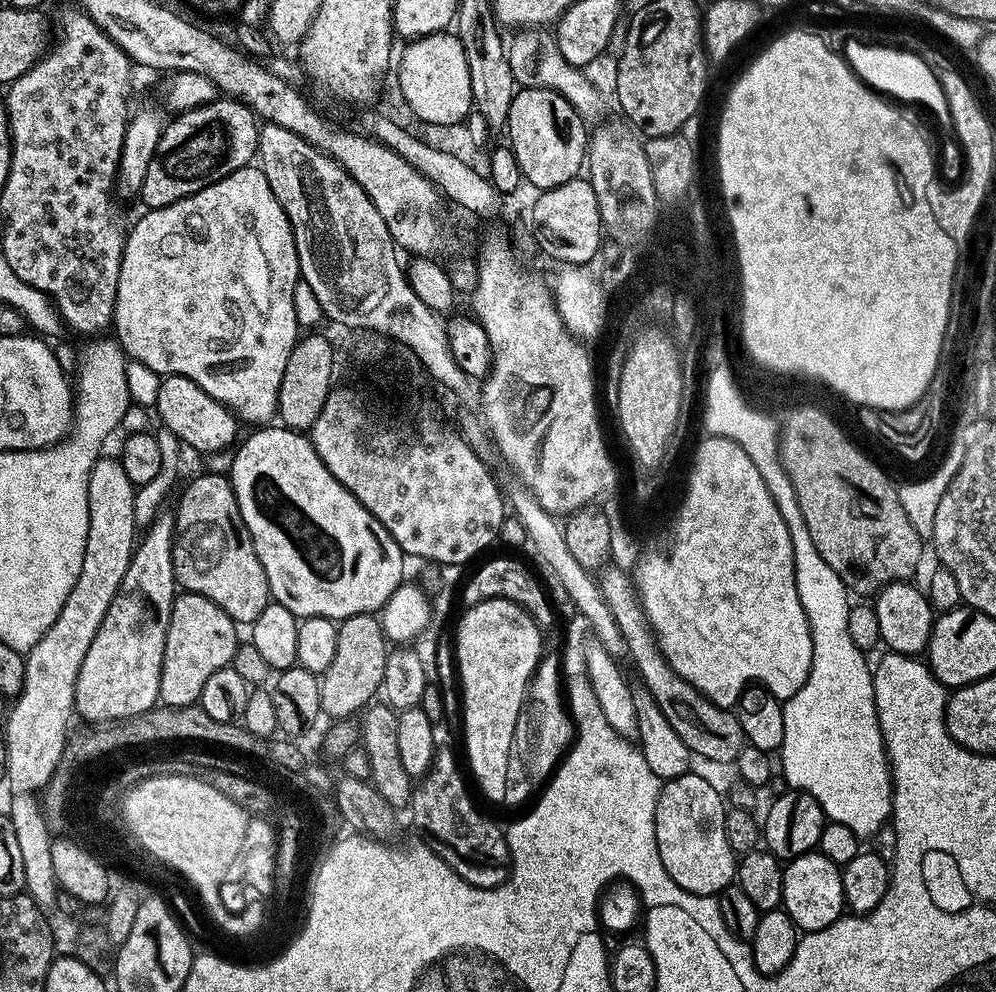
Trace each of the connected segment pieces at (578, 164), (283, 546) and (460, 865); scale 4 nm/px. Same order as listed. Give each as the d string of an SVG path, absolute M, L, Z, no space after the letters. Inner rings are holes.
M520 88L510 102L507 132L507 143L518 158L520 175L536 190L557 188L581 175L586 164L589 133L585 121L562 94L549 88Z
M283 426L272 427L257 427L244 441L242 441L243 439L239 441L239 444L241 443L240 449L237 450L236 457L232 460L232 472L230 471L230 483L232 493L236 495L236 505L240 511L240 523L250 541L250 547L256 552L258 562L266 574L271 599L275 603L286 606L286 610L290 610L297 618L325 616L339 622L363 612L379 613L385 602L394 594L394 590L399 588L405 579L403 574L405 552L384 529L382 522L378 522L378 518L374 518L370 514L370 510L366 510L366 506L362 506L362 502L358 502L358 498L354 498L354 494L350 494L350 490L346 490L346 486L342 486L342 482L338 482L334 478L334 474L330 474L330 470L322 462L322 458L316 452L316 447L307 435Z
M444 742L437 743L436 755L432 758L432 767L424 773L422 778L412 789L410 809L412 808L413 818L438 843L444 844L441 848L438 848L439 855L447 860L452 869L470 886L475 888L496 888L500 884L506 883L512 866L513 849L508 848L508 840L504 837L503 830L486 813L480 812L479 806L472 801L472 796L468 793L469 781L466 776L466 781L464 781L464 776L460 773L460 764L456 761L456 756L452 753L450 745L444 744Z

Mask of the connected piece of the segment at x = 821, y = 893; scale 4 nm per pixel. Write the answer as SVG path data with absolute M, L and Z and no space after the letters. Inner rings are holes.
M818 850L801 856L791 857L783 865L784 899L783 911L788 913L801 933L817 932L829 928L832 923L845 915L844 877L841 869L830 858L826 858Z

